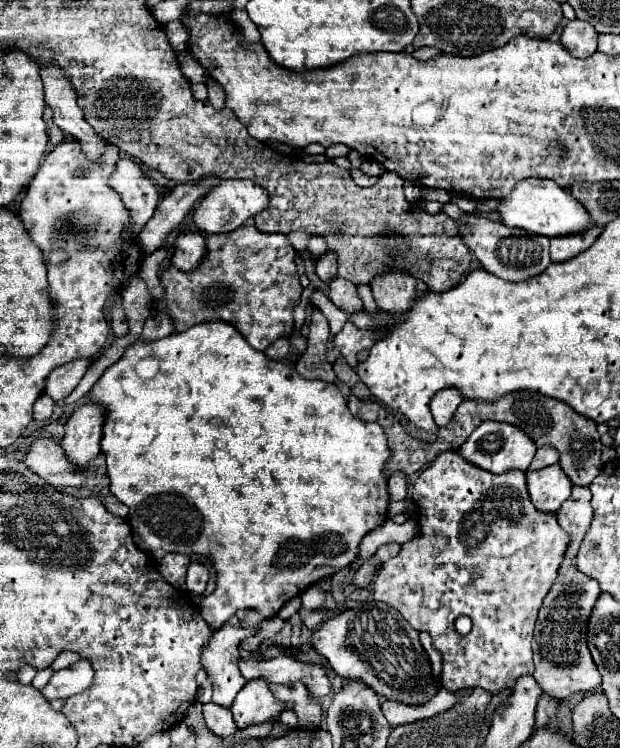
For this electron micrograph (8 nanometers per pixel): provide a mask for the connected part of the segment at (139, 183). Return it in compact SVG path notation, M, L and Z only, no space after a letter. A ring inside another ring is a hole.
M128 157L118 161L118 169L114 171L110 185L120 193L124 205L132 213L130 233L138 235L140 229L156 211L158 197L160 197L156 185L146 177L142 167Z

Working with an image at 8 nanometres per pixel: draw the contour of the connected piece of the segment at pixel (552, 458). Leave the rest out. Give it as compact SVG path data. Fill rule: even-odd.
M540 447L540 449L536 451L536 457L534 457L534 461L530 463L528 471L544 469L544 467L548 467L548 465L552 465L552 463L558 463L558 451L556 451L554 447Z

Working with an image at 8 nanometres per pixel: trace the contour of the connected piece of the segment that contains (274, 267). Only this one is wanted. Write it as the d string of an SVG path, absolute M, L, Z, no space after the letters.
M242 225L230 233L208 235L206 247L208 253L196 271L182 273L176 267L168 267L162 273L162 285L166 289L166 307L170 311L170 317L174 319L176 331L184 331L186 327L202 321L228 321L248 339L262 337L262 347L256 349L264 351L274 339L294 327L294 307L300 303L302 297L302 285L298 281L298 271L294 263L296 249L290 245L286 235L262 233L252 225Z

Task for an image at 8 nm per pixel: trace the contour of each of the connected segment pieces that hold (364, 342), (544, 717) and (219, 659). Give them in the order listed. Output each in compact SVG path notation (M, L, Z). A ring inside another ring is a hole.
M346 323L344 329L334 335L332 339L332 345L342 351L342 357L354 367L356 365L356 355L358 351L362 349L370 349L374 343L374 335L370 331L364 331L364 329L358 329L354 323Z
M542 695L542 699L538 701L538 707L536 707L536 725L534 725L534 729L544 729L544 727L548 727L550 719L552 719L554 713L556 713L556 707L558 707L558 705L554 705L554 699L552 699L552 697Z
M222 625L220 629L212 629L210 639L202 647L202 669L208 673L212 681L212 701L230 707L236 693L244 687L246 679L242 677L238 669L240 661L240 641L244 637L254 635L250 629L242 627L232 627L232 625Z

